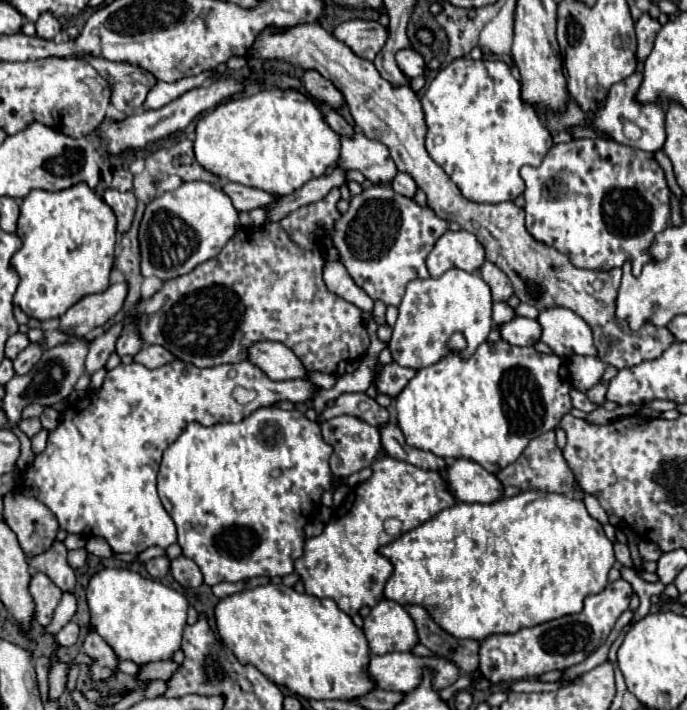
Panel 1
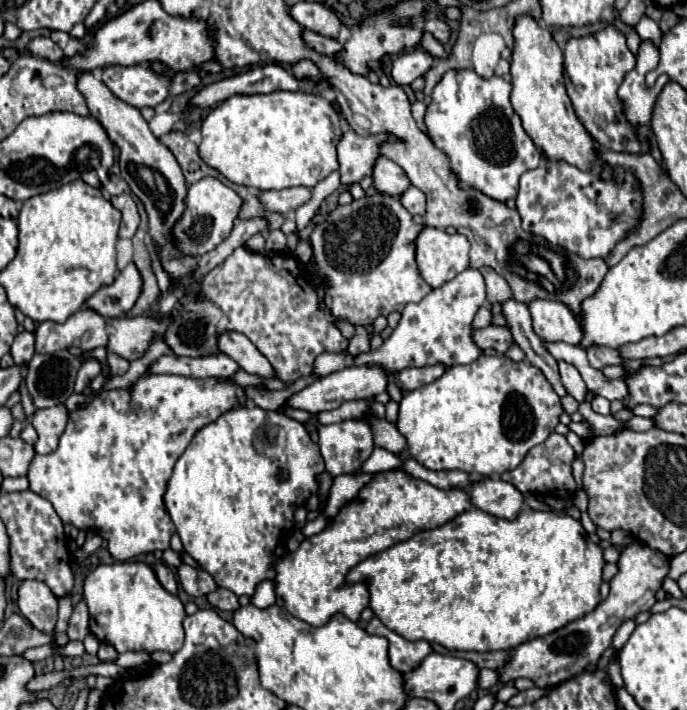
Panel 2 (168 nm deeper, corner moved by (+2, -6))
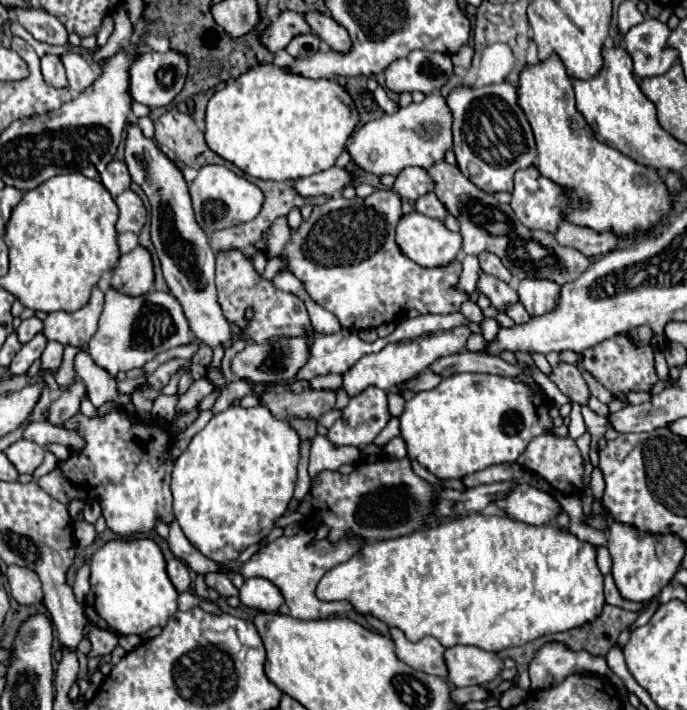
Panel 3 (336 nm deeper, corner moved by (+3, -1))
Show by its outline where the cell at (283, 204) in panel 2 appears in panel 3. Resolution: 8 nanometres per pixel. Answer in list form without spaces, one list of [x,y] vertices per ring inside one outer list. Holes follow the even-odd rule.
[[[329,167],[325,171],[313,173],[309,177],[297,179],[297,191],[301,191],[301,195],[327,195],[331,197],[337,191],[343,191],[343,187],[351,185],[357,179],[357,175],[345,167]]]

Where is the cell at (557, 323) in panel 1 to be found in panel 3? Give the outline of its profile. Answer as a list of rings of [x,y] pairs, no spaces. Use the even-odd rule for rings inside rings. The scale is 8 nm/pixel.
[[[523,279],[519,289],[519,301],[525,305],[529,315],[543,315],[557,305],[559,285],[549,279]]]

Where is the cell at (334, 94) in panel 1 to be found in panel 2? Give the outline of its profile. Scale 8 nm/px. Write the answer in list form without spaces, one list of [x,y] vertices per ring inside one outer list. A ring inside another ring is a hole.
[[[302,60],[298,64],[292,66],[292,74],[298,78],[298,80],[312,80],[312,82],[318,82],[320,80],[320,70],[314,62],[310,60]]]

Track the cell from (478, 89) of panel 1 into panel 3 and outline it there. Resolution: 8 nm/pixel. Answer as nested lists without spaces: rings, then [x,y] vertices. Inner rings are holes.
[[[511,83],[485,85],[481,89],[459,87],[447,97],[453,111],[453,143],[461,173],[487,193],[511,191],[513,175],[535,163],[537,151],[529,121],[519,107],[517,89]]]

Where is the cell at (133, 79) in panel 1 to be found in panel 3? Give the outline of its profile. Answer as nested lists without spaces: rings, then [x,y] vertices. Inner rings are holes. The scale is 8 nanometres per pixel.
[[[165,51],[165,53],[143,53],[133,65],[131,65],[131,97],[137,103],[143,103],[147,107],[167,107],[173,103],[175,95],[183,89],[183,83],[187,79],[187,57],[179,51]]]

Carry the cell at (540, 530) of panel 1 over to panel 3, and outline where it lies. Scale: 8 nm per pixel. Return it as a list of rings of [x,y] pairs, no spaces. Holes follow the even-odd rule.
[[[467,515],[467,517],[457,517],[453,521],[441,523],[437,527],[431,527],[427,531],[417,531],[413,535],[405,535],[399,539],[389,539],[389,541],[375,541],[375,543],[365,543],[349,561],[333,567],[331,571],[327,571],[323,575],[323,579],[317,585],[317,597],[321,601],[349,601],[353,611],[359,615],[371,615],[377,617],[379,621],[387,623],[389,627],[397,627],[405,633],[405,637],[409,641],[419,641],[427,635],[437,637],[445,647],[455,647],[455,645],[475,645],[481,647],[485,651],[503,651],[503,649],[511,649],[511,647],[519,647],[525,645],[529,641],[535,641],[543,635],[551,635],[551,633],[561,633],[561,631],[571,631],[575,627],[581,627],[585,623],[595,621],[605,605],[605,595],[603,595],[603,575],[597,567],[595,561],[595,551],[597,547],[591,543],[583,543],[579,541],[575,535],[571,535],[569,531],[561,531],[557,527],[545,527],[545,525],[527,525],[521,521],[513,521],[507,515]]]

